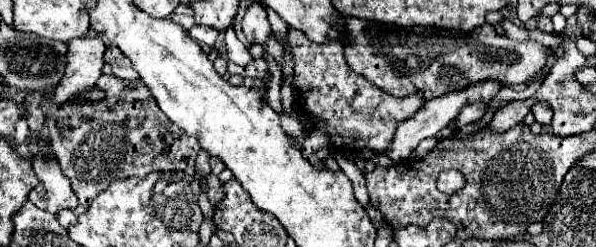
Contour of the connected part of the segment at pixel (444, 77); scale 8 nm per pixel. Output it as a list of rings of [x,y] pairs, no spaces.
[[[345,17],[343,21],[341,39],[345,39],[345,59],[349,67],[397,97],[421,91],[425,99],[433,99],[483,79],[499,79],[505,85],[527,83],[537,77],[547,57],[547,49],[541,43],[531,39],[513,41],[507,35],[499,35],[495,27],[487,23],[469,33],[459,33],[419,25],[397,27],[357,17]]]

